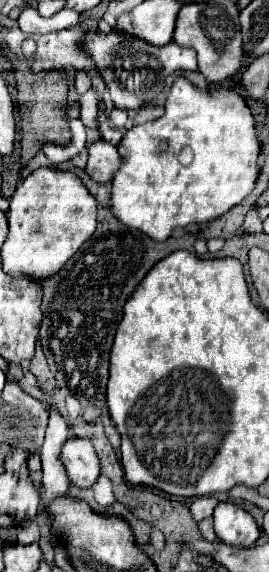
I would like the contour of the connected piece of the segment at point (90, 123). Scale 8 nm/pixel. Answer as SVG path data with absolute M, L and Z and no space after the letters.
M89 90L83 98L81 98L81 122L89 128L89 130L93 130L93 132L97 132L99 128L97 128L97 104L99 104L99 100L97 100L97 94L93 92L93 90Z

